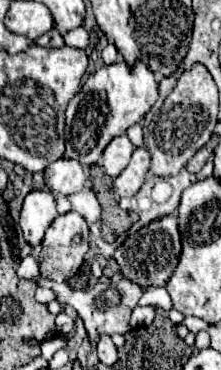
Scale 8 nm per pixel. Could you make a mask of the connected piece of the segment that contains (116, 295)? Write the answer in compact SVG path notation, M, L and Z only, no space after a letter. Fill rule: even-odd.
M39 279L37 281L39 285L43 287L51 287L57 297L61 297L61 303L67 303L71 305L79 317L83 319L85 323L85 329L89 333L89 339L91 341L97 341L101 331L107 333L107 335L113 335L113 333L121 333L125 335L131 327L129 327L129 317L131 317L131 311L139 305L139 297L145 293L143 287L139 287L137 283L129 281L129 279L121 279L119 283L107 283L107 281L99 281L95 287L91 287L89 291L73 291L66 282L57 283L55 281L49 281L49 279Z

